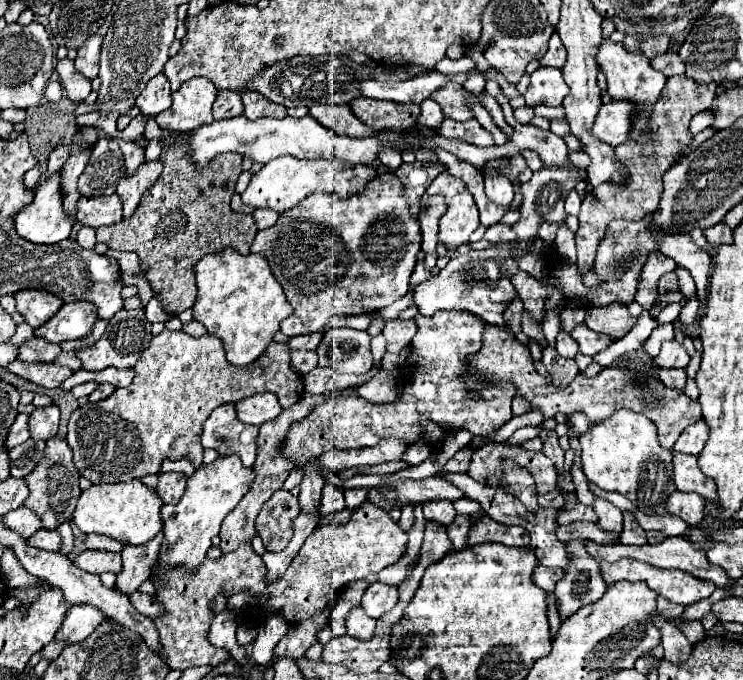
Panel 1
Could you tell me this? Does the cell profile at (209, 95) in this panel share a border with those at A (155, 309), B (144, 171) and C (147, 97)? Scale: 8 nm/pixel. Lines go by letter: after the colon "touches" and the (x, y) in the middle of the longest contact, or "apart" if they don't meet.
A: apart
B: apart
C: touches (169, 106)

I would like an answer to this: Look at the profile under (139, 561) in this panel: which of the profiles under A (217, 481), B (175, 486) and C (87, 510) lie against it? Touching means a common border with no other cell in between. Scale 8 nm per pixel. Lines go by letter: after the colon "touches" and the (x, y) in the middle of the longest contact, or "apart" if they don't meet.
A: touches (160, 547)
B: apart
C: touches (146, 541)

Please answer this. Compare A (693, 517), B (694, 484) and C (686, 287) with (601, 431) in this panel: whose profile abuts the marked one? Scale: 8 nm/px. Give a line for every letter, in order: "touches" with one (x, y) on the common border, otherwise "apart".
A: touches (667, 500)
B: touches (672, 472)
C: apart

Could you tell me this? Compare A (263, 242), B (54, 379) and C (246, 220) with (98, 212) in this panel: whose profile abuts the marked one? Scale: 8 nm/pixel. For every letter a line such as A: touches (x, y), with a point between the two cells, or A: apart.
A: apart
B: apart
C: touches (109, 224)

